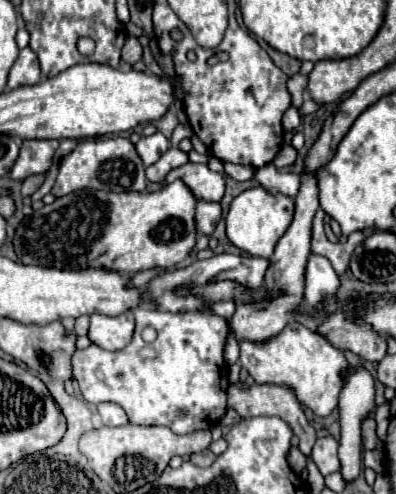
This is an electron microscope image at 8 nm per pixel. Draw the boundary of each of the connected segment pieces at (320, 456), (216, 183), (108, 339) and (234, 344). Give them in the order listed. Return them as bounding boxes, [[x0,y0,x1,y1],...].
[[312,436,340,476],[166,162,224,200],[90,312,134,350],[224,328,238,366]]

